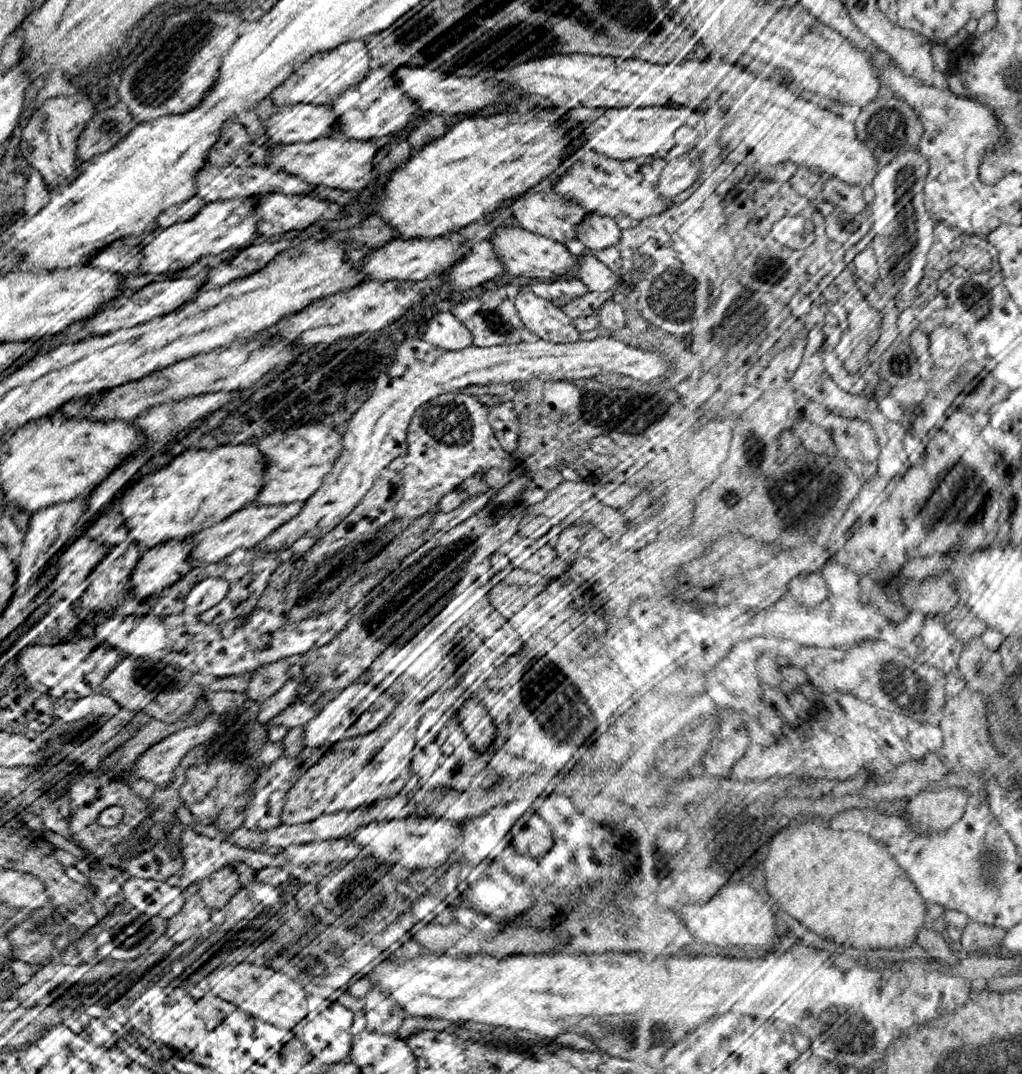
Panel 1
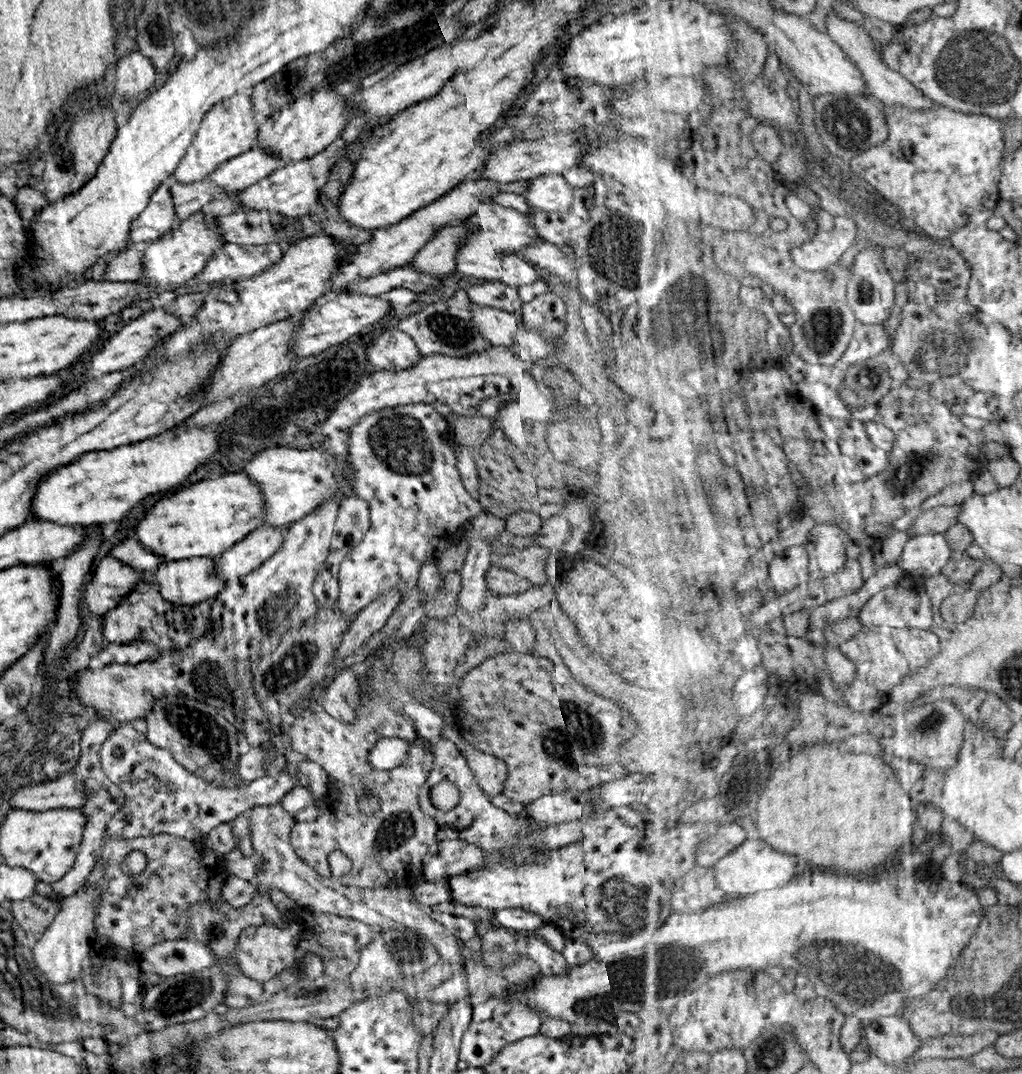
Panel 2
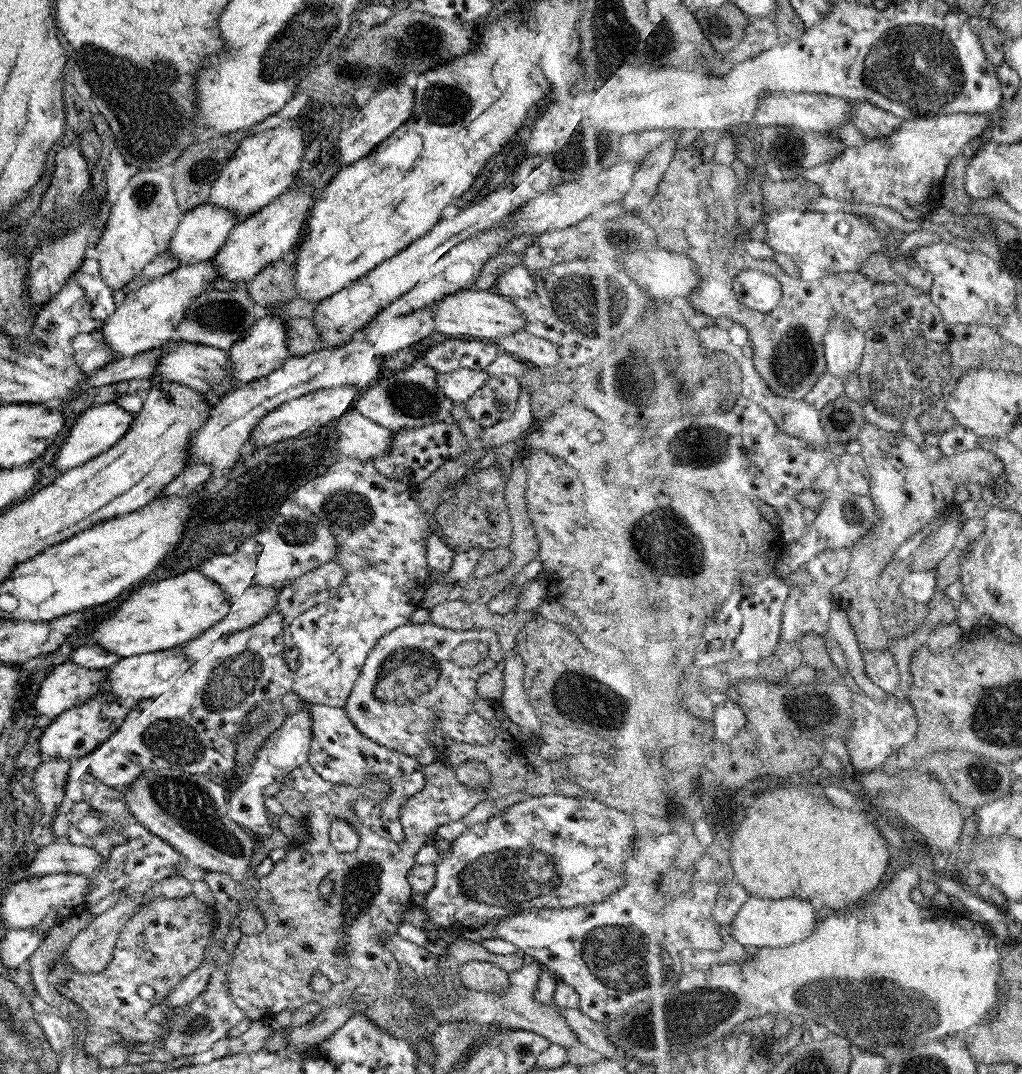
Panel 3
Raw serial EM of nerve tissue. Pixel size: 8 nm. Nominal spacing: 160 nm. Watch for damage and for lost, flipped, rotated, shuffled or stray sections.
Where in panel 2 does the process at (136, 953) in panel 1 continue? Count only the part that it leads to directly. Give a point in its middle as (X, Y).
(185, 998)

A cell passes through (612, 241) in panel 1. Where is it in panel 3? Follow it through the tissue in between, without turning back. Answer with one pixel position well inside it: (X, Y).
(516, 283)

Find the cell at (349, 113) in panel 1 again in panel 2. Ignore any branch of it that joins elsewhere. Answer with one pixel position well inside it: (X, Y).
(297, 131)

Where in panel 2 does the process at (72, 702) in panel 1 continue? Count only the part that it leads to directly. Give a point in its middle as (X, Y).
(158, 797)

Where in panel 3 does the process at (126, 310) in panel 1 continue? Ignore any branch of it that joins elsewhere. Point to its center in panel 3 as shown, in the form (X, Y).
(95, 431)

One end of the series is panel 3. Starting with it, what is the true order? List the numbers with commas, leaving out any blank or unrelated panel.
3, 2, 1

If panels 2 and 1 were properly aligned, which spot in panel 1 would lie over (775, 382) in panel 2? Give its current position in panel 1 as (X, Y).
(821, 379)

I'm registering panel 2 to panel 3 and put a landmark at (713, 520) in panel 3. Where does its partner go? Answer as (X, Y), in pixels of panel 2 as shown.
(740, 478)

